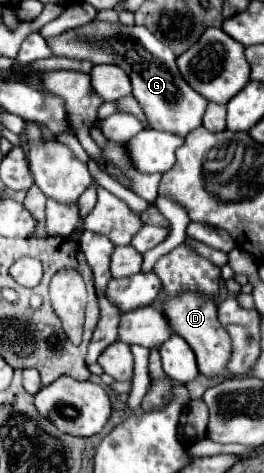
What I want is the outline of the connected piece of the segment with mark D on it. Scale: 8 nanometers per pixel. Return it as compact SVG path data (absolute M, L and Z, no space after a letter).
M181 294L177 298L167 298L165 304L161 304L161 310L169 318L173 332L187 340L187 344L193 348L197 356L199 372L207 378L233 378L233 374L227 368L227 362L231 358L231 338L217 320L217 306L209 302L207 298L201 298L199 294Z

